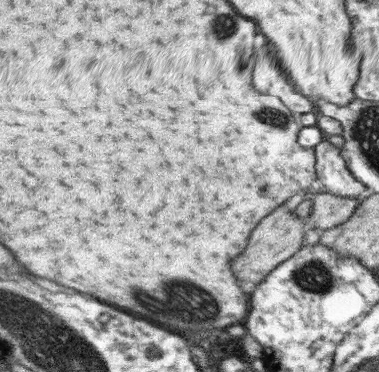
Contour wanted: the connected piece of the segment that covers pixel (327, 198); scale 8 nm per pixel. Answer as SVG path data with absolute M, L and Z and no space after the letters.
M316 193L312 198L312 212L308 216L312 221L312 226L308 229L326 231L345 223L348 216L353 215L362 198L342 197L330 193Z

